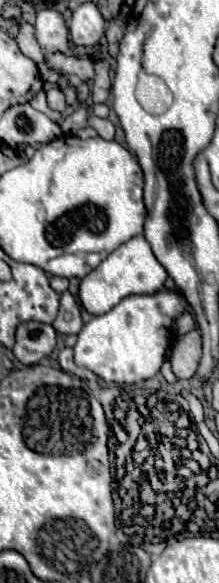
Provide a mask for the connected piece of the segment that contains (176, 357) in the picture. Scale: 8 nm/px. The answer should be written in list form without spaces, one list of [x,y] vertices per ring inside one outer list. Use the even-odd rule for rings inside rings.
[[[198,328],[178,336],[176,344],[174,344],[172,358],[170,358],[172,372],[180,380],[190,380],[198,370],[200,354],[202,354],[202,340],[200,340],[200,330]]]

